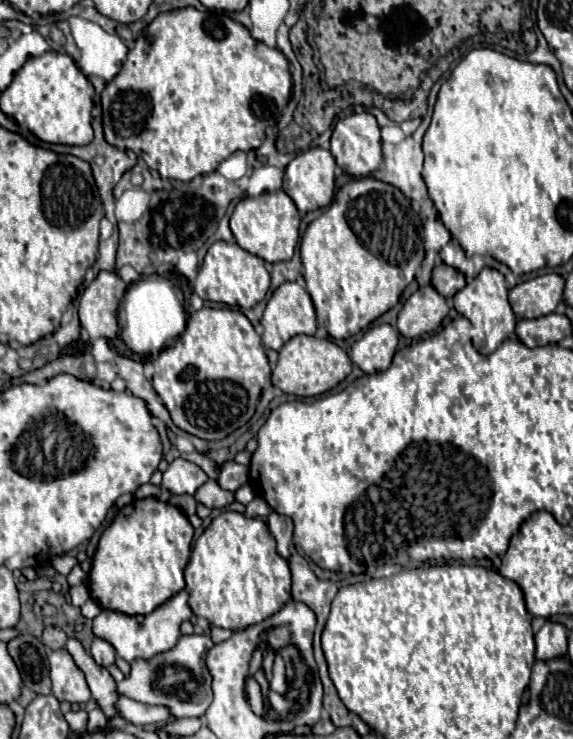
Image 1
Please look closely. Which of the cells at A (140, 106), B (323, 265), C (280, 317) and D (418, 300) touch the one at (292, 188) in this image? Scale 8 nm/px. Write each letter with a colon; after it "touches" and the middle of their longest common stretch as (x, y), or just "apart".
A: apart
B: touches (331, 202)
C: apart
D: apart

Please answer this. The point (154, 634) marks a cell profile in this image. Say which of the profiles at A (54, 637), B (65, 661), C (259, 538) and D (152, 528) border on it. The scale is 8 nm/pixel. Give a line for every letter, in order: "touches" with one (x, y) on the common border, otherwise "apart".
A: apart
B: apart
C: touches (187, 600)
D: touches (165, 602)

